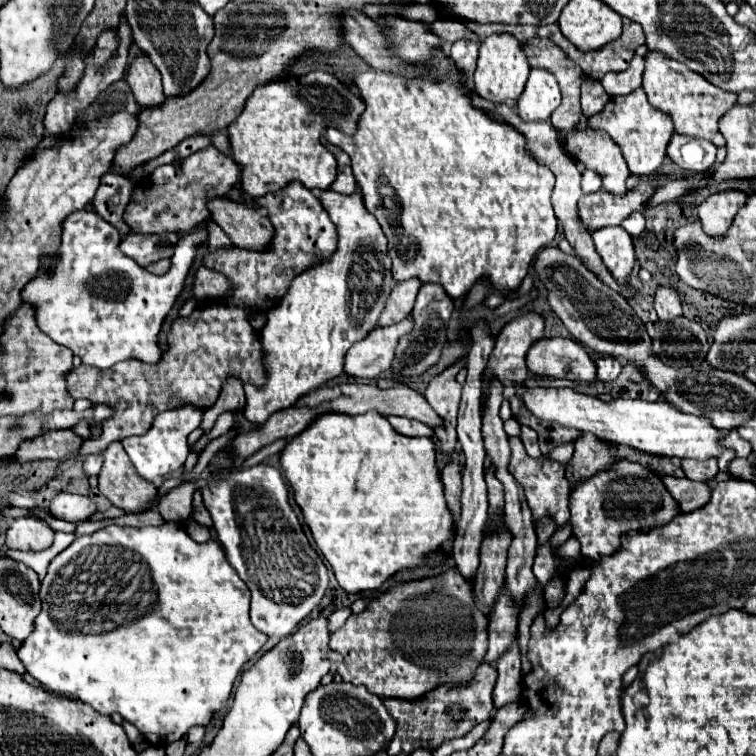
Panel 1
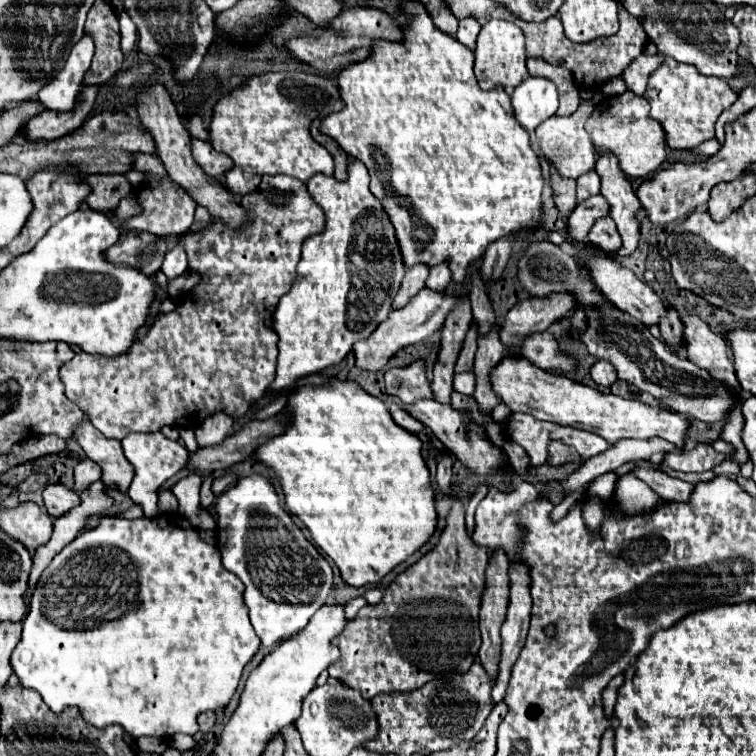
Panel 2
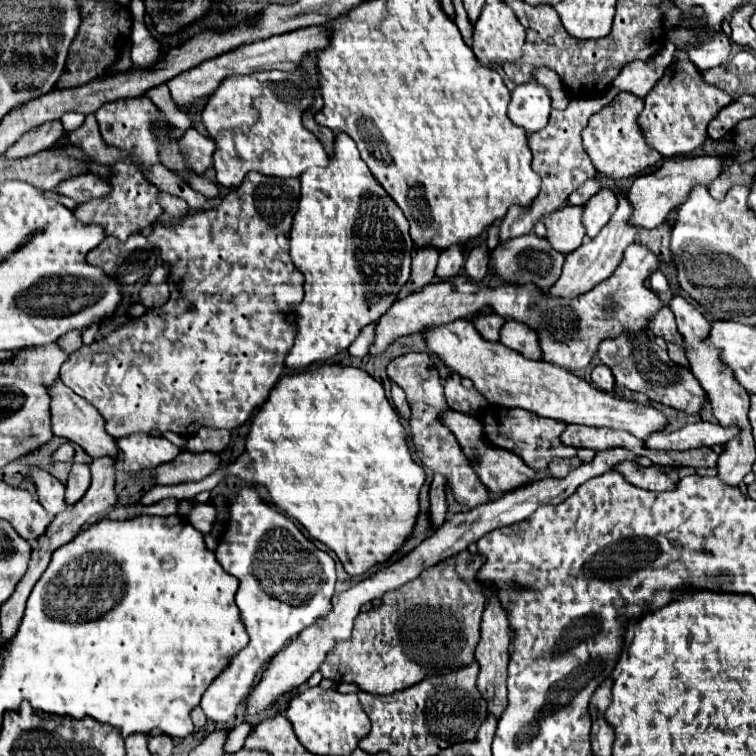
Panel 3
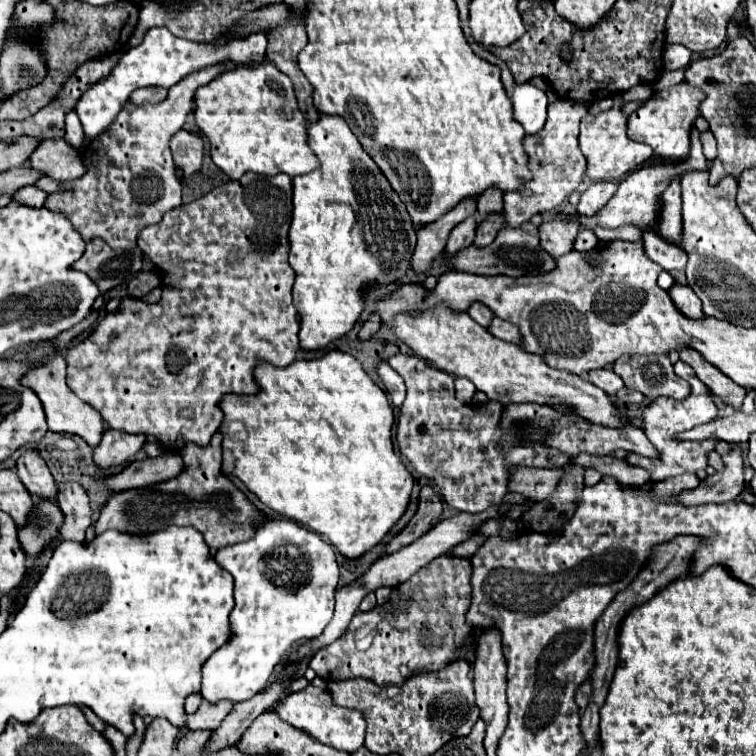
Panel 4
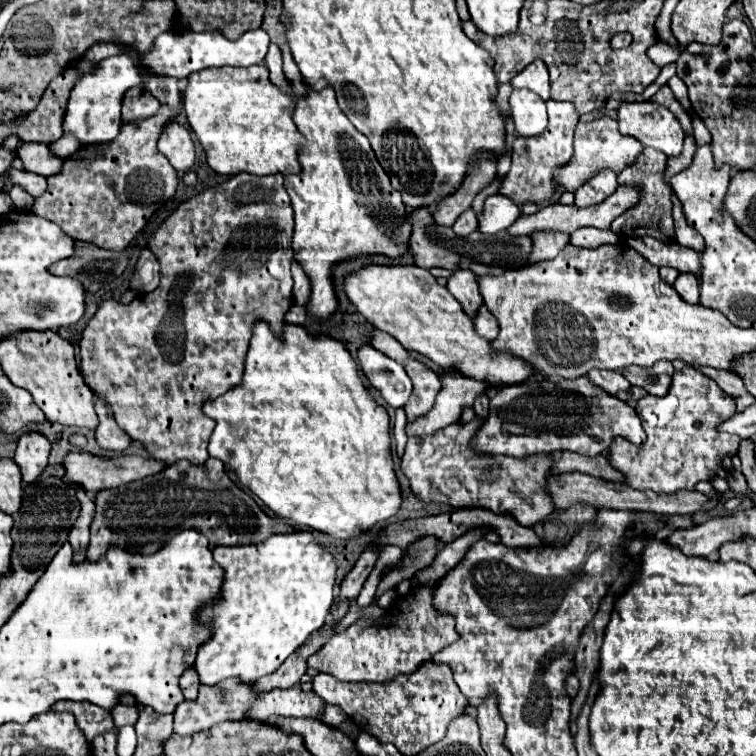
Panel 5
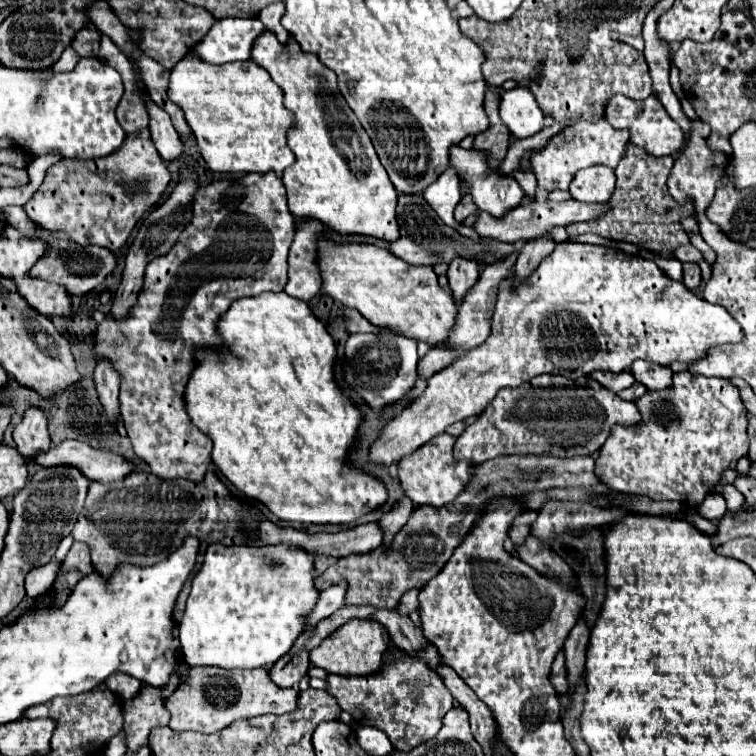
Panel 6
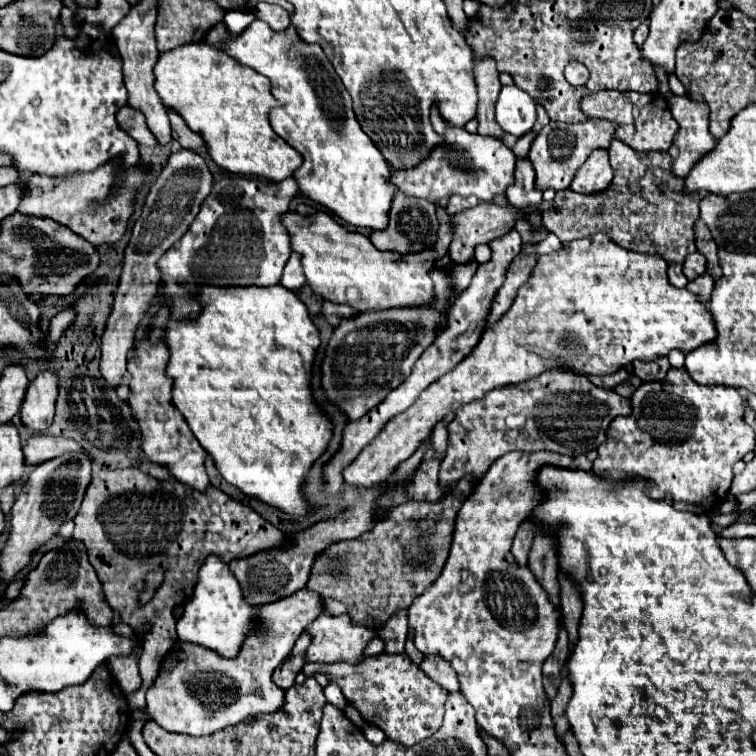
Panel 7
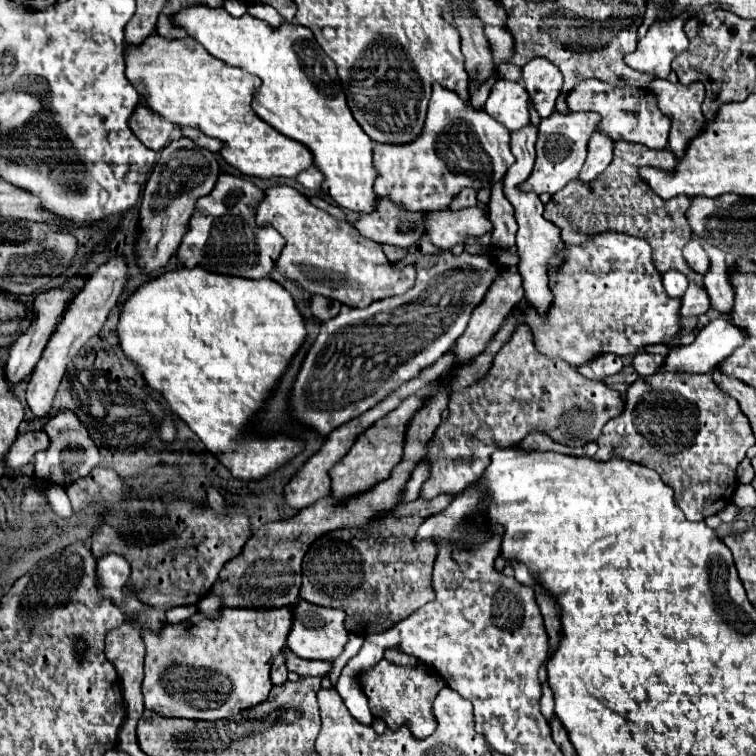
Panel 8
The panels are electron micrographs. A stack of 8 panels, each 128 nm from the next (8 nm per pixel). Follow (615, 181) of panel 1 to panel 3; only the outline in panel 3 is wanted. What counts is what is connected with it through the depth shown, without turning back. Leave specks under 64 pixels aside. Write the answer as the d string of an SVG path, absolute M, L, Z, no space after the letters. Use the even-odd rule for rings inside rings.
M614 188L616 198L618 198L618 210L614 212L614 216L610 218L610 222L604 226L604 230L592 238L586 240L580 248L572 250L570 254L566 254L566 262L564 262L564 270L562 276L558 278L558 282L546 290L546 294L550 298L574 298L580 294L586 294L588 290L592 290L596 284L600 284L602 280L606 280L610 274L614 274L616 266L622 262L622 254L624 250L636 242L638 230L634 226L628 224L628 218L632 214L632 204L626 198L626 194L620 188Z

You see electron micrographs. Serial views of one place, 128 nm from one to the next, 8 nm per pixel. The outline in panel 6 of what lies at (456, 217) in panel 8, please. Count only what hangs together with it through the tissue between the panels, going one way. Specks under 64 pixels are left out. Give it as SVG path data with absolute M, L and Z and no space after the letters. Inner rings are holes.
M526 200L518 208L510 210L510 214L506 218L502 218L502 220L496 220L490 214L480 212L480 218L474 224L474 230L480 236L490 236L490 238L498 238L498 240L514 244L514 242L526 242L530 238L542 238L556 226L570 226L574 222L590 222L594 218L600 218L608 210L610 210L610 206L606 206L606 204L584 204L584 202L578 202L578 200L568 200L568 202ZM456 258L448 268L448 286L454 296L454 300L460 304L468 290L474 286L474 282L480 278L480 270L474 262Z

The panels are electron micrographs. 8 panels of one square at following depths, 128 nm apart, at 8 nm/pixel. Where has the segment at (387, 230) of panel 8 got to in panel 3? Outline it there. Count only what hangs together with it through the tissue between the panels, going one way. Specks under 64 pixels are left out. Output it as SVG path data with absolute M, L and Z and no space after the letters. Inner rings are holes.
M524 234L524 236L518 236L518 238L506 242L506 246L500 244L492 252L490 262L494 264L494 272L498 276L502 276L510 284L526 284L526 282L532 282L540 290L548 290L560 278L564 254L558 252L558 250L554 250L548 240L538 238L536 234Z

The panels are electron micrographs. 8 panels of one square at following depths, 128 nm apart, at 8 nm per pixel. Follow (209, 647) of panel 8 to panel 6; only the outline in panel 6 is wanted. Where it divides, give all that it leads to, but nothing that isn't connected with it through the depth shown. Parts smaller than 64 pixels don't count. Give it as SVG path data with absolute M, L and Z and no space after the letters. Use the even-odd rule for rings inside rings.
M336 582L328 590L322 590L322 598L318 598L318 606L314 608L314 618L310 618L310 626L340 610L344 606L346 590L348 590L348 582ZM194 666L184 684L164 702L170 710L170 728L176 732L220 732L240 718L254 718L262 714L286 714L298 708L300 690L276 686L266 670L218 670L212 666Z

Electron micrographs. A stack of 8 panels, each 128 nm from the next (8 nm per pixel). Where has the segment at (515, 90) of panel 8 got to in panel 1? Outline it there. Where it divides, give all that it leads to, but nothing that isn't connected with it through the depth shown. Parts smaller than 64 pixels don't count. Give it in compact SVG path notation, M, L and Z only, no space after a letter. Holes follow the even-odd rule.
M534 66L526 82L522 98L518 98L518 116L526 122L548 120L560 106L560 88L552 72Z

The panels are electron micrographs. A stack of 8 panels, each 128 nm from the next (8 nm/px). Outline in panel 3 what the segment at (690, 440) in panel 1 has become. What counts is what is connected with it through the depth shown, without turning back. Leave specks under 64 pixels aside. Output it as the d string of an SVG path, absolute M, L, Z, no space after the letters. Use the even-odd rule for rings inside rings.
M458 320L450 326L426 330L426 344L432 354L436 354L450 370L474 382L474 388L492 404L504 408L522 408L542 418L560 420L566 424L612 424L604 428L626 430L632 436L646 440L650 434L660 432L668 426L668 418L654 406L630 402L614 394L602 392L590 382L574 376L572 372L548 364L544 360L528 360L516 350L502 346L500 342L486 342L480 338L478 330L470 320Z

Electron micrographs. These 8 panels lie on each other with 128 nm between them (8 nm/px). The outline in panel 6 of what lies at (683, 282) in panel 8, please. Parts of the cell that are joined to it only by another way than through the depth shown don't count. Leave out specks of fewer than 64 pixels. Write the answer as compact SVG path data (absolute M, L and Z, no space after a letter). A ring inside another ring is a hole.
M658 258L656 264L662 268L662 272L666 276L670 276L672 280L682 280L682 264L674 258Z

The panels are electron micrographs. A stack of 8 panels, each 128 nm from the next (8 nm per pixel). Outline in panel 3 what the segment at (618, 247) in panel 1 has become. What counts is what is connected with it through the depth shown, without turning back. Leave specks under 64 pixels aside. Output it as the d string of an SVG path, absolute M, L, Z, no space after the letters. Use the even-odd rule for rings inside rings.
M602 188L596 196L592 196L586 204L584 204L584 216L582 222L586 226L586 234L590 238L594 238L610 220L610 216L616 210L616 196L612 190Z

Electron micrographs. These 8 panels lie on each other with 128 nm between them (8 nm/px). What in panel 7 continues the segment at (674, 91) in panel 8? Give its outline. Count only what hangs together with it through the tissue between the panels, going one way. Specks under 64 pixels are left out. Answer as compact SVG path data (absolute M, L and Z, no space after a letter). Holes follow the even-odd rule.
M672 96L670 112L680 126L674 146L668 150L672 156L672 174L686 178L694 164L716 146L716 140L708 132L710 110L704 102L692 102L688 96Z

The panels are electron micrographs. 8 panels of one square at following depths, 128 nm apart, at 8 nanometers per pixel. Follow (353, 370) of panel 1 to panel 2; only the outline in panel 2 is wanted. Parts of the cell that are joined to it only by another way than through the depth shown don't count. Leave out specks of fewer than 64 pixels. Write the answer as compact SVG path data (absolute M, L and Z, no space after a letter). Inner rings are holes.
M420 290L410 302L406 308L402 310L392 310L390 316L374 330L374 334L370 334L370 338L362 340L362 342L356 342L354 344L354 356L356 356L356 366L362 368L362 370L368 370L368 372L376 372L376 370L382 370L388 360L402 348L410 346L410 344L418 344L422 342L424 338L432 336L436 330L442 328L444 320L446 320L446 314L450 312L450 308L454 308L454 304L458 302L458 298L452 298L448 294L438 294L438 292L432 292L432 290Z

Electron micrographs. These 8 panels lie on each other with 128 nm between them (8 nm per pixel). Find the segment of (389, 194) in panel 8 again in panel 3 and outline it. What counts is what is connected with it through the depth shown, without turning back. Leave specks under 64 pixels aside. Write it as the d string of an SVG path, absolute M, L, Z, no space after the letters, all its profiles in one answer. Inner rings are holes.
M486 246L474 248L470 252L470 256L468 256L466 264L464 264L464 270L474 282L486 280L486 274L488 274L488 252L486 252Z

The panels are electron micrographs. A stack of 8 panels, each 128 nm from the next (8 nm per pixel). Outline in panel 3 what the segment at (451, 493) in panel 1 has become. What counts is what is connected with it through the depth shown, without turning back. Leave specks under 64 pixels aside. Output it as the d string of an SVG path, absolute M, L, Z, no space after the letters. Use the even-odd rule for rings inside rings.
M462 550L432 568L426 568L422 574L428 574L428 582L418 578L408 582L400 590L388 592L384 596L382 606L372 608L370 612L360 612L354 621L351 639L338 642L330 650L330 658L324 660L320 672L324 678L332 678L334 682L350 682L368 694L392 694L396 690L410 688L424 678L434 674L450 674L462 666L472 664L474 650L480 640L480 616L486 606L486 596L476 582L480 566L486 562L482 554L472 554L470 550Z

